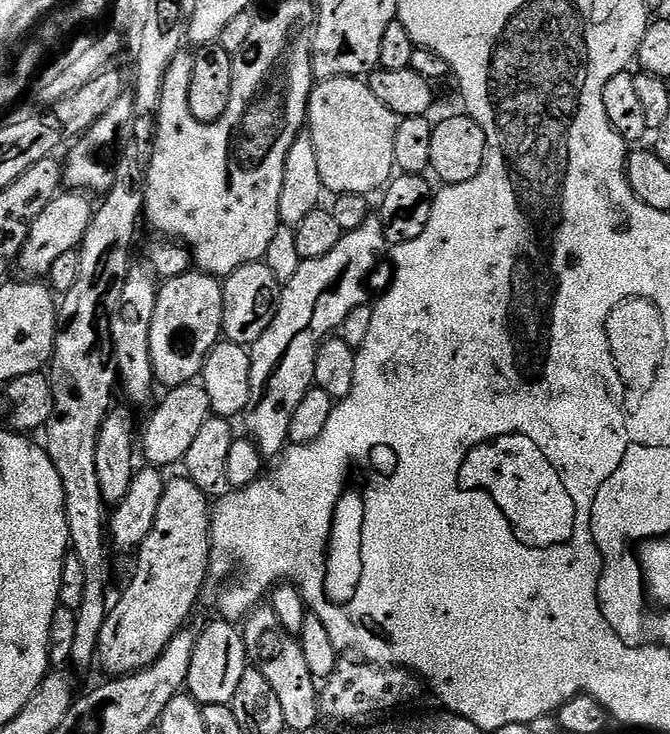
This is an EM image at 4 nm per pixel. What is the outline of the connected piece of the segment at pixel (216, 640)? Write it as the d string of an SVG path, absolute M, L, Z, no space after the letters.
M216 618L213 624L208 624L196 637L194 658L190 658L190 674L186 685L187 695L197 704L227 704L231 705L234 690L238 690L238 682L242 674L250 667L243 631L235 623L223 618Z

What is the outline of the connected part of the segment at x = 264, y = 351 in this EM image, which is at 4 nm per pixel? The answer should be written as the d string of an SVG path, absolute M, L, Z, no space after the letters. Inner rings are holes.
M373 214L366 222L362 222L362 226L358 226L358 230L344 233L338 246L334 246L330 254L301 262L298 274L294 274L294 278L290 278L288 283L283 285L280 303L276 306L276 317L274 322L270 322L270 330L266 330L266 334L262 334L262 338L258 338L258 342L250 348L252 369L250 402L246 409L247 435L256 443L261 456L276 458L289 447L290 418L294 418L294 410L298 410L302 398L306 398L306 394L314 387L314 358L318 354L320 344L344 325L346 314L350 314L350 310L365 303L364 283L367 282L368 275L375 270L376 263L383 256L385 259L389 248L379 215Z

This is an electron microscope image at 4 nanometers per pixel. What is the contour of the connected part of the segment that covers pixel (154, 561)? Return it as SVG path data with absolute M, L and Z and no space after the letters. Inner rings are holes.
M187 478L179 479L167 481L153 528L135 553L136 573L133 574L128 589L121 594L120 601L107 609L96 655L99 666L101 664L108 671L109 677L129 676L131 672L141 672L142 669L150 667L162 654L162 650L170 646L170 638L174 638L174 634L178 634L187 625L184 623L204 588L204 580L209 579L208 562L212 555L210 498L202 490L198 490L194 482Z

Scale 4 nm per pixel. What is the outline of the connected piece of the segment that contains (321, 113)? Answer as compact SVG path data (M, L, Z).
M341 78L338 80L321 80L318 86L313 87L312 98L310 101L310 135L314 142L314 150L318 150L318 158L320 159L320 169L322 170L322 182L326 185L327 191L332 194L342 192L362 192L372 194L372 191L383 189L385 185L393 179L394 161L392 159L392 143L394 142L394 134L398 117L390 110L386 110L386 106L382 106L382 102L378 102L378 98L374 98L374 90L368 88L367 83L360 78Z

